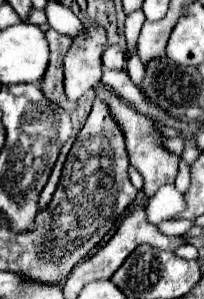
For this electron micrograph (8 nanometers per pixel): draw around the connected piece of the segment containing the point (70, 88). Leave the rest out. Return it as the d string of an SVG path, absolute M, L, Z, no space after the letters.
M86 28L86 40L72 42L64 58L64 92L68 100L80 100L86 90L100 82L100 56L104 48L102 28Z

